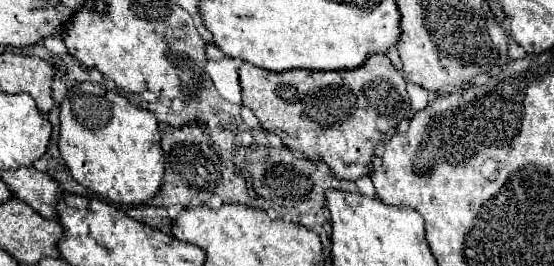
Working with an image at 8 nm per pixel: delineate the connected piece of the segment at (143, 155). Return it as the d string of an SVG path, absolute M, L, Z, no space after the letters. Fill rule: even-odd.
M79 83L63 97L59 119L59 153L79 185L123 205L145 203L157 193L163 179L163 155L153 113L131 105L117 91Z

